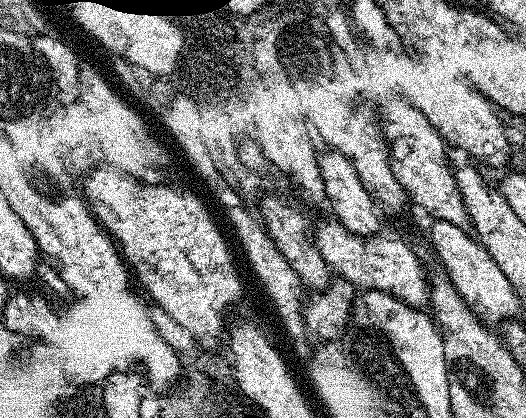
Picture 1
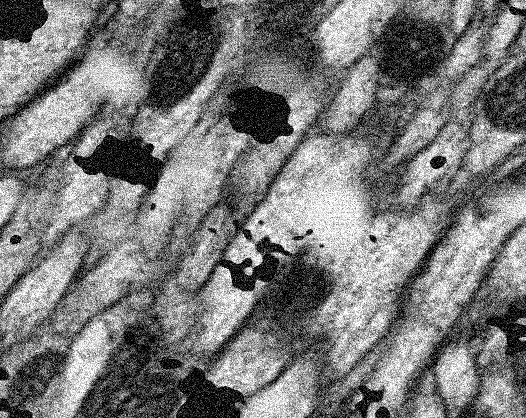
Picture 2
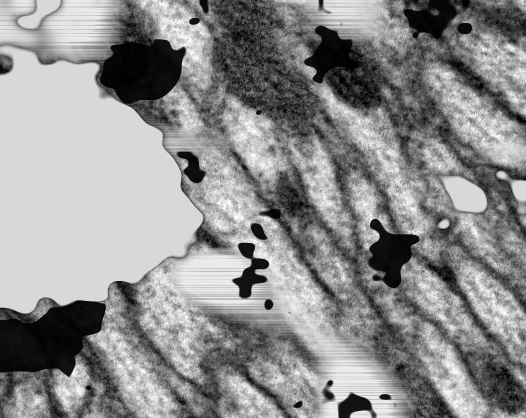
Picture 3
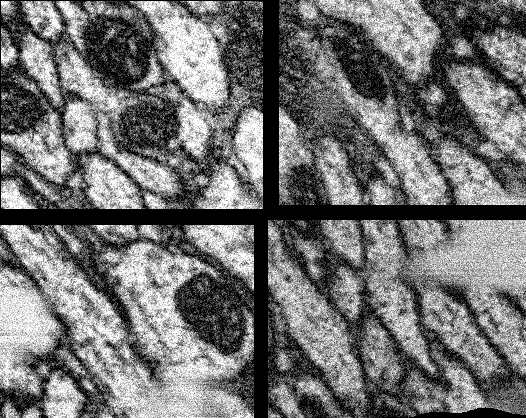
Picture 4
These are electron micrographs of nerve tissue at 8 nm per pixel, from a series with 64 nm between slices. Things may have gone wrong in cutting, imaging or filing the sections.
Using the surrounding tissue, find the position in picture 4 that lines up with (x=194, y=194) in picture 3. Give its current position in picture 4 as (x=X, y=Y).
(x=195, y=195)

